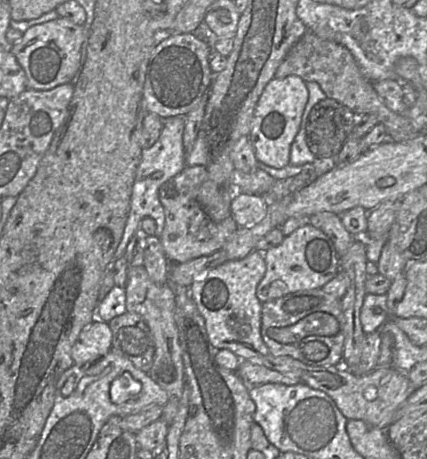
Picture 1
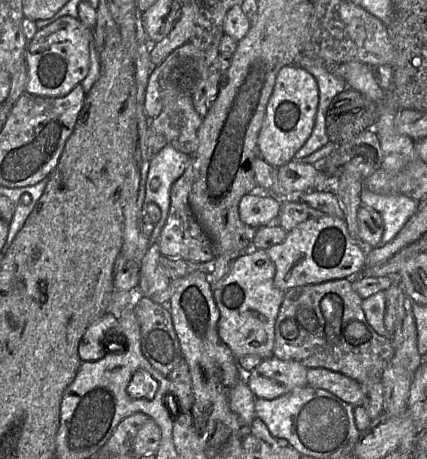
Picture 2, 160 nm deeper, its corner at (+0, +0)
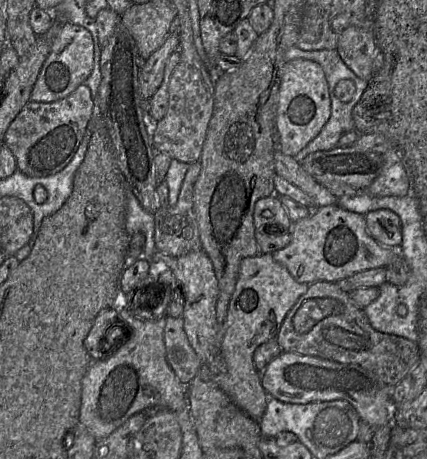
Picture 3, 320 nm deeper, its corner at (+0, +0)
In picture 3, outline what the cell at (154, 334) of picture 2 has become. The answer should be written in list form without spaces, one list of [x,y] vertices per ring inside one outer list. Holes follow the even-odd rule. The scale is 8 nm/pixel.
[[[166,316],[164,342],[166,360],[184,385],[190,383],[201,368],[201,360],[191,346],[182,317]]]

